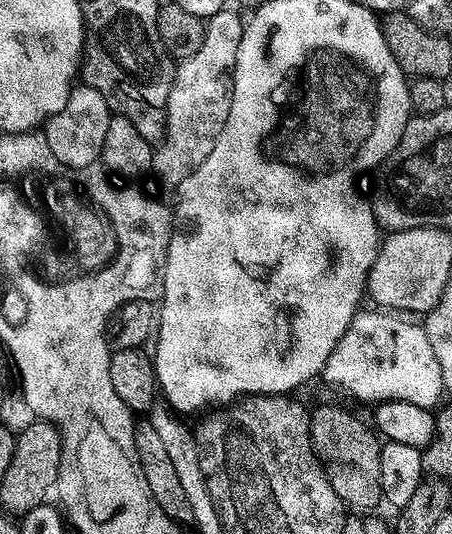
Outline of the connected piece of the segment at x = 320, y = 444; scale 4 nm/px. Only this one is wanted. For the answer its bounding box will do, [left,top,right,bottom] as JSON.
[308,404,382,510]

